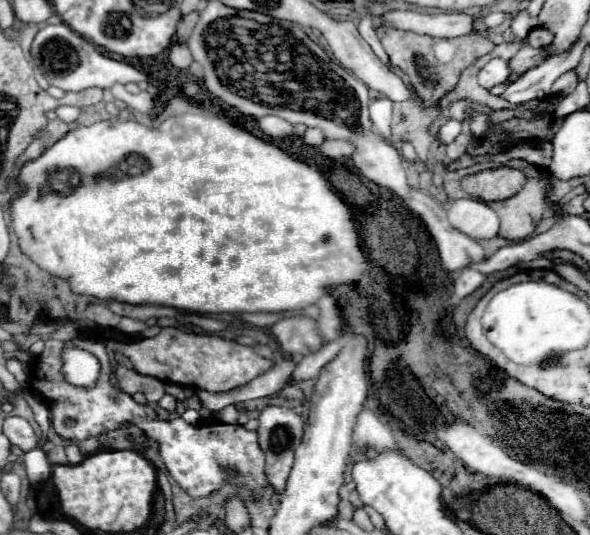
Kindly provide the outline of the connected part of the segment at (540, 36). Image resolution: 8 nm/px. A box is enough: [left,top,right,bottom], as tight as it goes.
[527,28,553,46]

